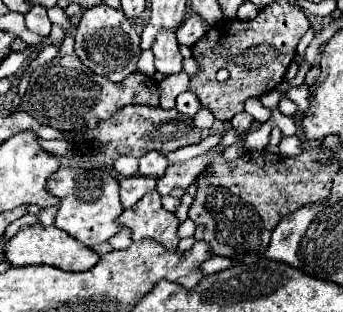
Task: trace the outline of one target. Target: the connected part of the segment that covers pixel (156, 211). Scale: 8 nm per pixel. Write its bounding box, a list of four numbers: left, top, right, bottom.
[119,190,179,248]

